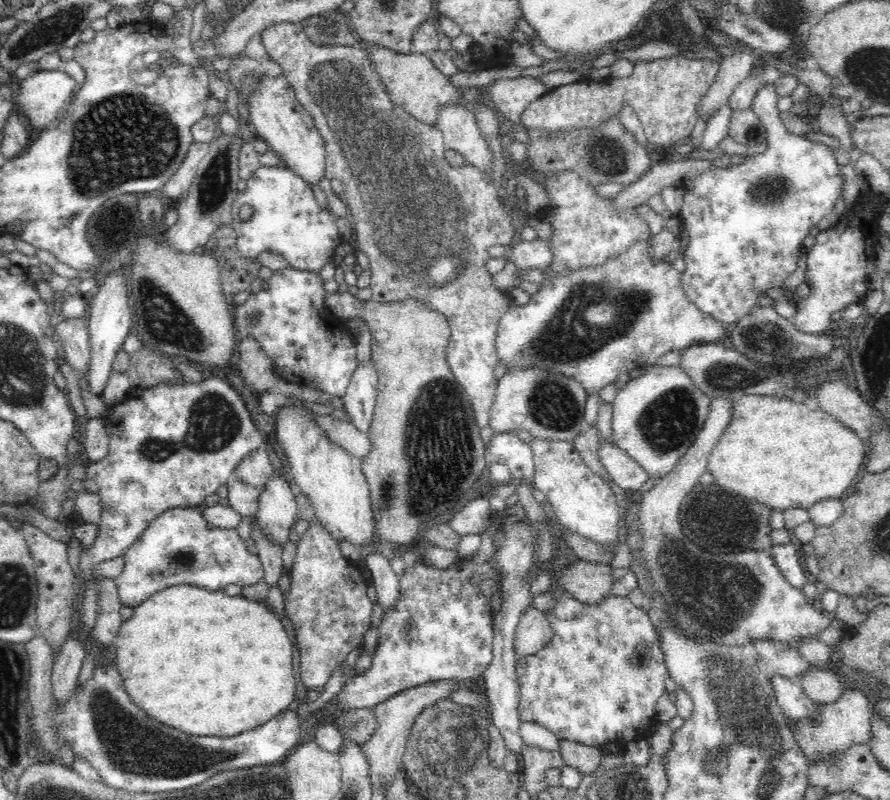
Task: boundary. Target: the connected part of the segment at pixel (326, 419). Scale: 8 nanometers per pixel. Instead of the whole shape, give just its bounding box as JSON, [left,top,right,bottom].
[316,413,371,456]

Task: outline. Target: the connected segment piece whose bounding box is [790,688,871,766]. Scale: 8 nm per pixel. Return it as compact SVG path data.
M847 688L836 702L821 704L820 719L820 724L810 724L808 728L794 728L790 724L792 734L801 743L802 750L805 751L806 759L808 759L807 766L810 766L811 760L814 760L816 755L830 755L831 752L840 751L854 743L869 744L871 709L864 691Z

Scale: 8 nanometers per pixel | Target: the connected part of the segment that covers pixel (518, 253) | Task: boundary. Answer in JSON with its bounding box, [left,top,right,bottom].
[507,237,554,272]

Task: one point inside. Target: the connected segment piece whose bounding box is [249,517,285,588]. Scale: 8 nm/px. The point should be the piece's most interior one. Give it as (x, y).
(270, 554)

